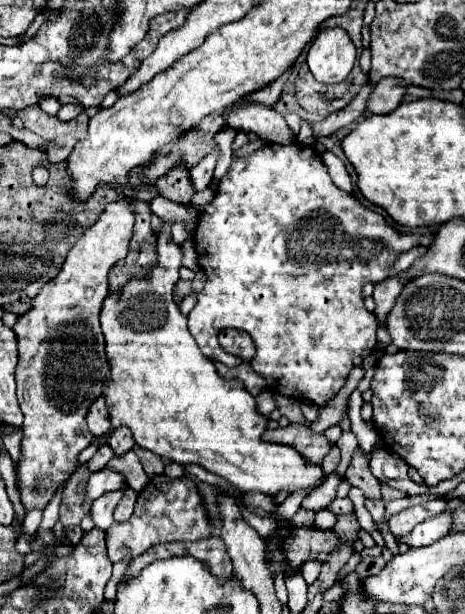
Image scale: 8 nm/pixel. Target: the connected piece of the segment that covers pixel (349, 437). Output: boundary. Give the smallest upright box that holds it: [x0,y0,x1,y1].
[336,431,358,477]

